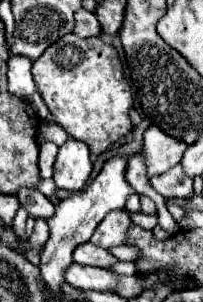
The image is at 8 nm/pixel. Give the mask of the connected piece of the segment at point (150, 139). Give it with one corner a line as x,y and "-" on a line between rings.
151,126
145,132
145,146
143,146
149,176
163,174
175,164
179,164
185,148
187,144
181,144
181,140
173,140
173,136
165,136
161,128

